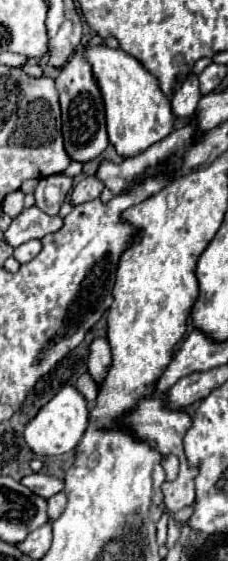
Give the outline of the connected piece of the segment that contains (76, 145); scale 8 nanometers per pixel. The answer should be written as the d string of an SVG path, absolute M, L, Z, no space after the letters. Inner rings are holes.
M94 36L88 40L86 46L82 46L74 58L62 68L62 74L56 78L56 90L60 94L60 106L62 106L62 132L64 132L64 146L72 160L88 162L104 152L108 146L106 136L106 112L104 112L104 100L102 92L98 88L98 82L94 80L94 72L90 68L90 62L86 60L86 48L92 46L104 46L106 40L102 36Z

